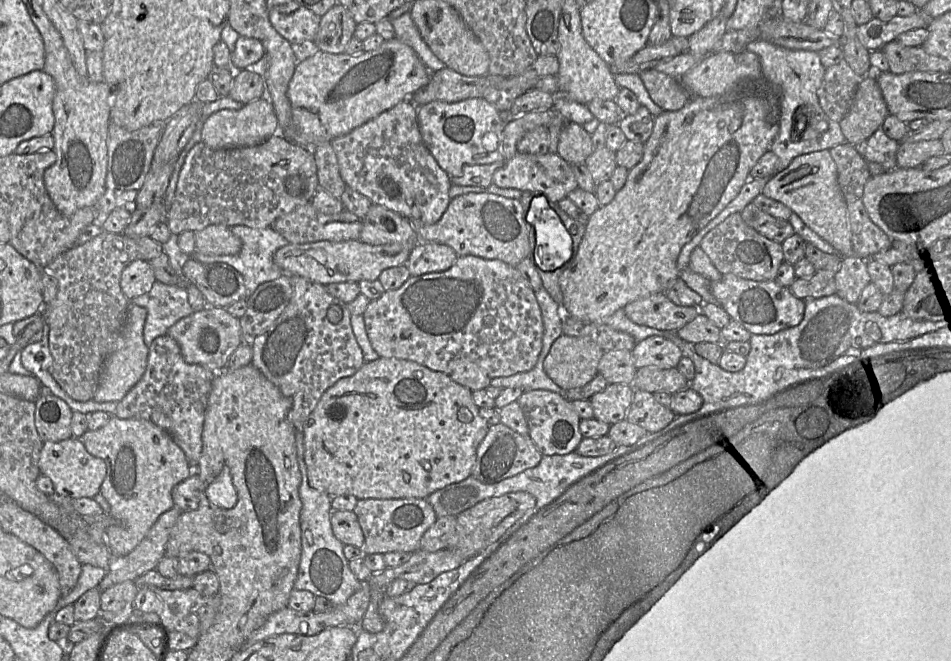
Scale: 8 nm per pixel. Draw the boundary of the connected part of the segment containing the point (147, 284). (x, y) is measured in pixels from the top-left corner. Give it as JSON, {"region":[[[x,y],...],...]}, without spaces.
{"region":[[[135,260],[122,271],[121,290],[128,300],[149,292],[156,281],[153,269],[146,260]]]}

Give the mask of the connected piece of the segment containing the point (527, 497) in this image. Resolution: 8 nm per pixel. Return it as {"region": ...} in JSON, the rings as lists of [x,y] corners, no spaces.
{"region":[[[513,492],[485,499],[456,516],[458,543],[455,547],[441,550],[460,551],[460,556],[470,559],[499,540],[509,529],[508,537],[534,513],[535,498],[527,492]]]}

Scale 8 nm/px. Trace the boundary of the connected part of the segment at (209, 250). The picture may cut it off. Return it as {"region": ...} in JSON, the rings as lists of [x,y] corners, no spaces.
{"region":[[[209,225],[195,231],[195,251],[201,255],[236,255],[241,247],[239,237],[225,225]]]}

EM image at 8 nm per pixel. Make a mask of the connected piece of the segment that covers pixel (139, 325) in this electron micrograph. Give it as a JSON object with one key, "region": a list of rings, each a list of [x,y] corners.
{"region":[[[130,303],[128,318],[122,331],[122,346],[113,352],[105,361],[100,374],[97,391],[93,397],[95,402],[119,402],[140,381],[148,362],[149,347],[144,341],[144,324],[147,310]]]}

